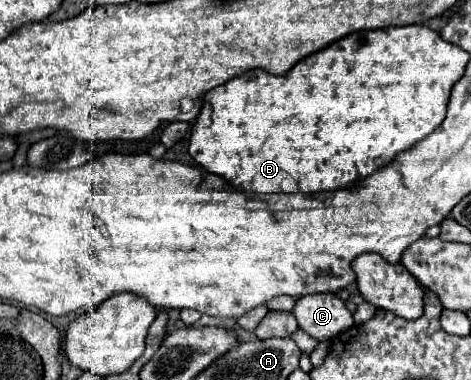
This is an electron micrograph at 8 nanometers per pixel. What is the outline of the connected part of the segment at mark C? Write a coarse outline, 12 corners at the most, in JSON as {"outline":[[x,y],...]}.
{"outline":[[336,294],[302,296],[292,312],[320,342],[354,324]]}

